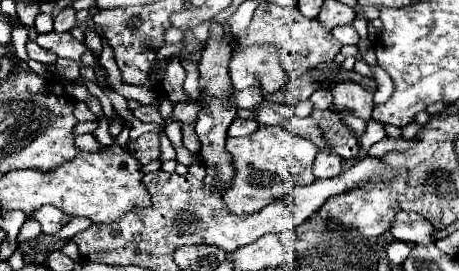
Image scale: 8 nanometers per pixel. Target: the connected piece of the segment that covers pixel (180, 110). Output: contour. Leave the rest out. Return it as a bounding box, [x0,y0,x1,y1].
[162,101,202,127]

